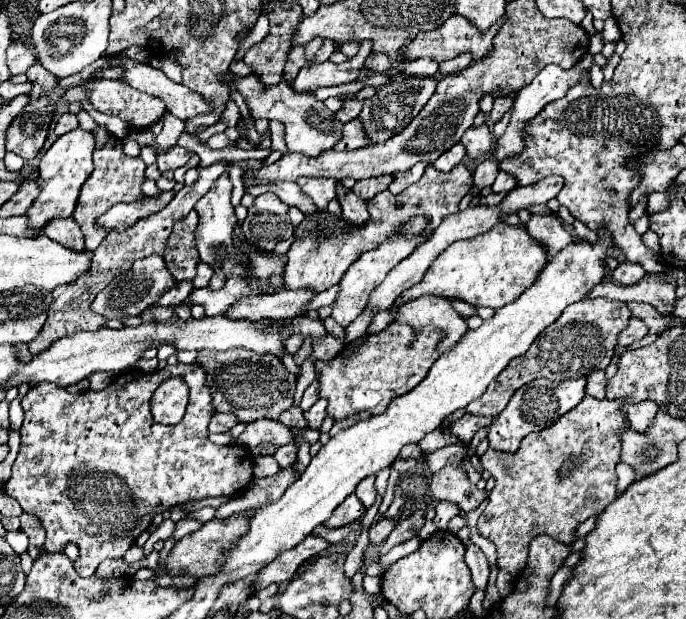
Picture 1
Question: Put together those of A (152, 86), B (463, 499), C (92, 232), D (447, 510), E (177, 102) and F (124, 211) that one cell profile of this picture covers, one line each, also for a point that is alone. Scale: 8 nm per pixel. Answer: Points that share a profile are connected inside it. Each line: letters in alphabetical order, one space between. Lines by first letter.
A E
B
C
D
F

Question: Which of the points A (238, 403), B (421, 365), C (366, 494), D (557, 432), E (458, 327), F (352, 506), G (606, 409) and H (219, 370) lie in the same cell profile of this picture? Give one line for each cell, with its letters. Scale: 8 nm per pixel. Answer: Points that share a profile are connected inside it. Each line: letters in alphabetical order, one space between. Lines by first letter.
A H
B
C
D G
E
F

